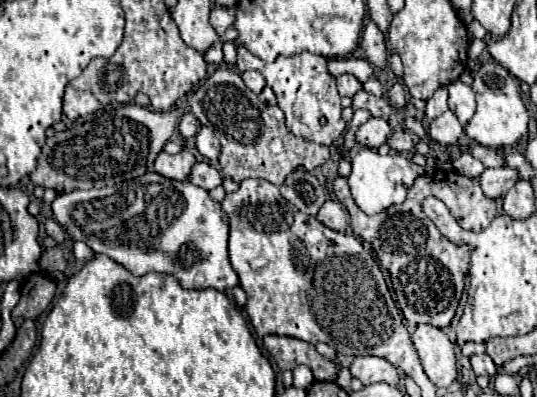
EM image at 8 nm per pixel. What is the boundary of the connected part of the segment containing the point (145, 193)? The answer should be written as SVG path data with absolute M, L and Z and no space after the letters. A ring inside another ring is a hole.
M146 172L136 180L126 180L118 186L104 186L92 190L76 190L60 194L52 202L54 218L74 240L86 242L96 254L106 254L114 262L122 264L134 276L148 272L172 274L182 288L216 288L230 290L238 284L238 274L228 260L228 222L220 216L220 204L210 194L184 180L168 180L156 172Z

